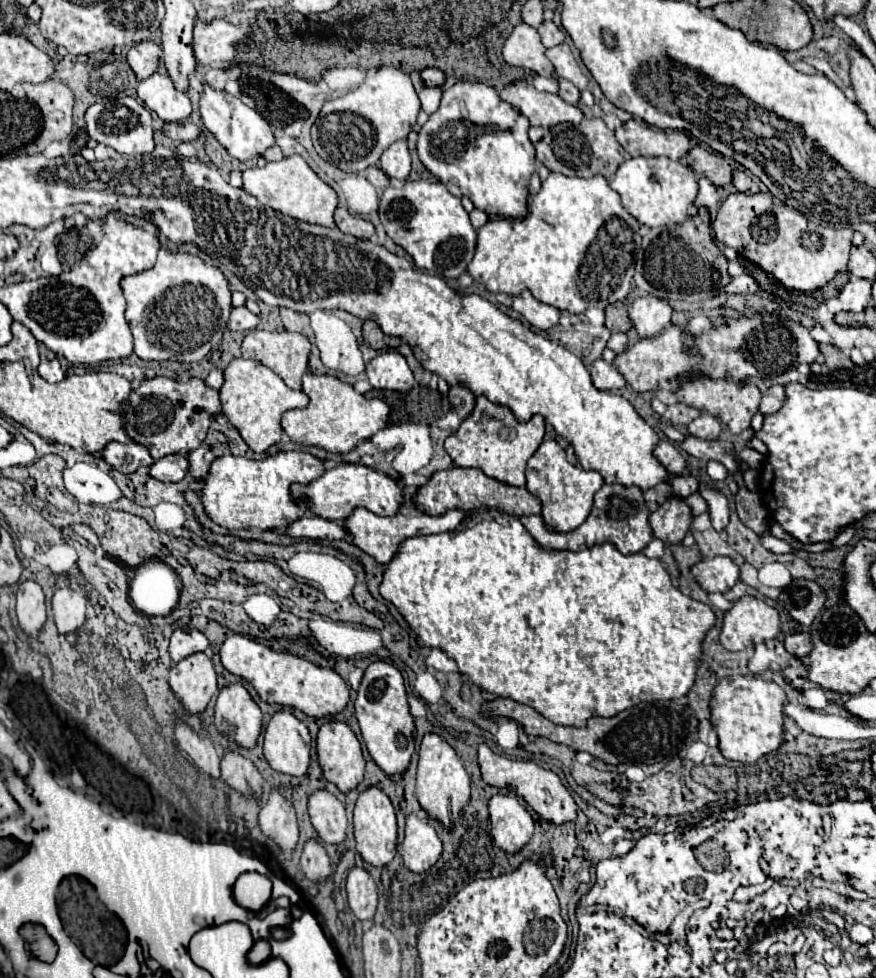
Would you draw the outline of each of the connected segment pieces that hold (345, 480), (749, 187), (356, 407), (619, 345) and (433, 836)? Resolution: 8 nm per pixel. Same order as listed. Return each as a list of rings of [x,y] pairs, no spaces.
[[[340,464],[336,468],[326,470],[320,478],[308,484],[294,482],[290,486],[292,498],[298,502],[300,498],[308,500],[308,512],[320,518],[326,518],[330,522],[342,522],[350,516],[354,508],[366,508],[378,516],[394,516],[402,502],[402,490],[398,486],[398,480],[376,472],[372,468],[366,468],[362,464]]]
[[[746,172],[734,174],[734,186],[736,186],[740,192],[746,192],[746,194],[756,194],[756,192],[760,192],[758,184],[756,184]]]
[[[306,372],[302,376],[302,392],[310,398],[306,408],[288,410],[282,414],[280,426],[284,434],[296,442],[306,446],[318,446],[326,452],[342,454],[350,452],[358,442],[374,436],[378,430],[386,428],[388,422],[388,404],[380,398],[364,398],[354,392],[354,388],[346,382],[336,380],[334,376],[316,376]]]
[[[612,334],[610,340],[608,340],[608,348],[614,350],[616,354],[622,352],[622,350],[626,350],[626,346],[628,346],[628,338],[626,338],[626,334]]]
[[[418,816],[406,818],[406,838],[402,846],[404,866],[414,874],[432,868],[442,854],[442,842],[436,830],[430,824],[424,824]]]

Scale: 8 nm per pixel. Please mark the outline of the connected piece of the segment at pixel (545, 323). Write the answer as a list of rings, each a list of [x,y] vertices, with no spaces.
[[[524,292],[524,294],[516,296],[512,308],[516,312],[520,312],[538,330],[550,330],[560,320],[560,310],[558,308],[538,302],[530,292]]]

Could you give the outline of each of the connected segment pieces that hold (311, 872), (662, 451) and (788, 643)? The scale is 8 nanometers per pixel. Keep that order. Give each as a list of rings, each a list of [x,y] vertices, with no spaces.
[[[316,840],[306,842],[302,858],[300,858],[300,864],[302,864],[304,876],[308,880],[312,880],[312,882],[324,882],[332,874],[330,858],[328,858],[326,850]]]
[[[662,440],[656,446],[654,454],[662,462],[662,466],[666,466],[666,470],[670,470],[672,474],[684,474],[686,472],[686,460],[684,460],[682,452],[672,442]]]
[[[796,632],[796,634],[786,636],[784,646],[786,646],[786,650],[788,650],[792,656],[804,658],[804,656],[808,656],[810,650],[812,650],[812,638],[810,638],[808,632]]]

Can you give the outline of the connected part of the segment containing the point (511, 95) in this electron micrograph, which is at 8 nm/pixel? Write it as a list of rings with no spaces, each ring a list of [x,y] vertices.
[[[526,82],[512,84],[500,90],[500,98],[510,102],[514,108],[518,108],[532,126],[556,126],[560,122],[574,122],[580,124],[584,114],[578,106],[566,104],[558,94],[538,92],[536,88],[528,86]]]

